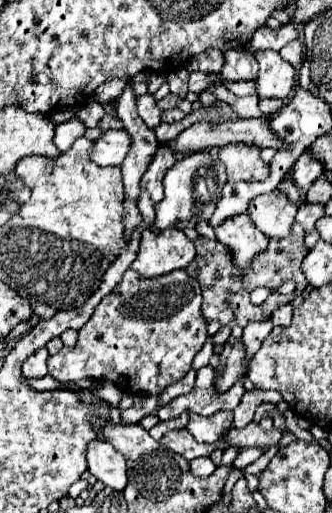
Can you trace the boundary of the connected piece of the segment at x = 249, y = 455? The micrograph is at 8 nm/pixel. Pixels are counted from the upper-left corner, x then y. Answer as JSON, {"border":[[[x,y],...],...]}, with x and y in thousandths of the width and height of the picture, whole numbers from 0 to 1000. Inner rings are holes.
{"border":[[[771,871],[729,875],[708,893],[702,906],[717,914],[732,914],[771,899],[792,883],[792,875]]]}

